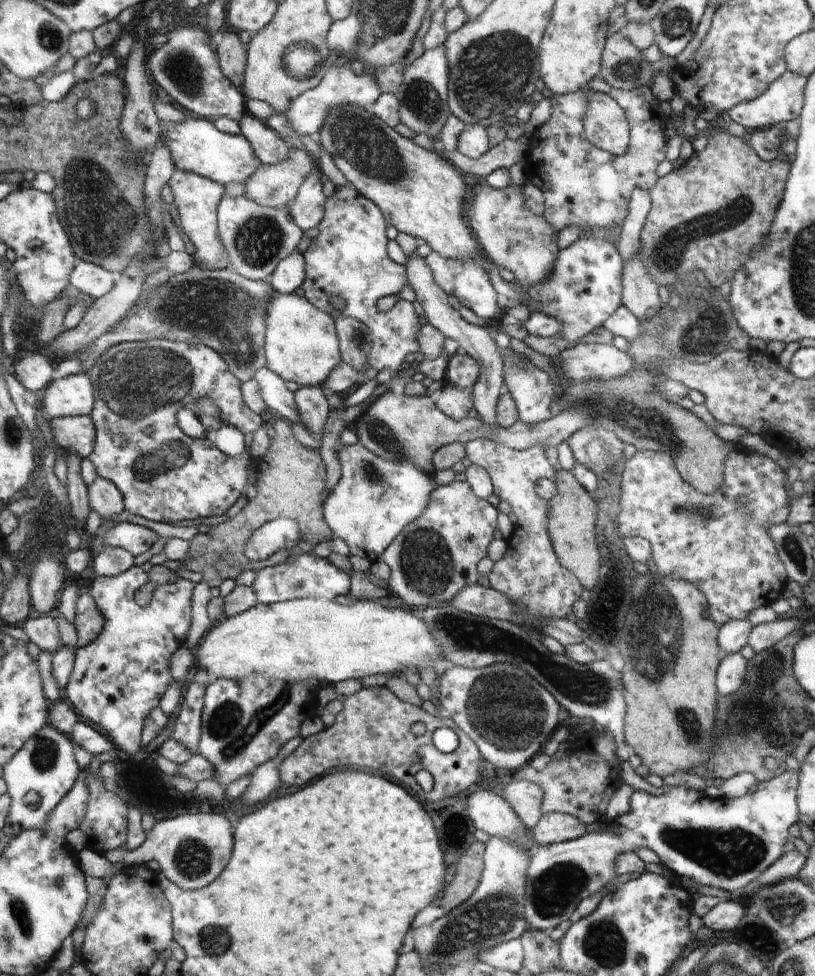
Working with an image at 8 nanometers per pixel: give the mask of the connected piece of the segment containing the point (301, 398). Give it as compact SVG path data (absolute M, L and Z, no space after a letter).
M316 386L300 387L294 393L294 404L298 408L298 423L318 440L324 436L329 408L327 392Z

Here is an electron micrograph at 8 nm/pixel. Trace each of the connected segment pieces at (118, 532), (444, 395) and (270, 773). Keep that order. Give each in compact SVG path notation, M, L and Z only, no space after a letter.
M120 523L105 532L102 547L124 548L132 556L137 557L148 551L158 538L156 532L146 528L146 526Z
M449 383L433 397L435 404L440 410L451 417L452 420L462 420L467 415L472 415L472 402L470 402L470 390L460 389Z
M278 754L255 769L248 788L241 796L242 804L246 804L246 806L260 804L262 800L266 800L272 792L276 792L280 788L282 780L280 780L278 766L282 764L282 760L284 760L284 756Z

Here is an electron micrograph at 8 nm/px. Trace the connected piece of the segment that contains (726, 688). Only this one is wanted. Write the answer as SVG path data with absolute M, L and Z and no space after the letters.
M740 651L727 654L719 662L716 674L716 688L718 696L726 696L736 692L743 684L747 671L747 660Z

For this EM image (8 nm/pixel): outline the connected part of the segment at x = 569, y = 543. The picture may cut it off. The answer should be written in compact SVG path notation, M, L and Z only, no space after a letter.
M560 469L559 479L555 482L556 496L552 497L550 506L550 518L548 518L548 530L556 556L559 557L560 564L564 565L579 577L583 588L590 590L596 580L598 580L598 564L600 564L600 554L596 546L596 532L594 532L594 522L596 522L596 502L590 498L590 494L576 480L570 471Z

